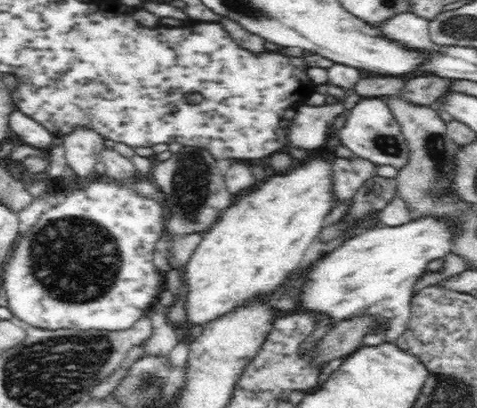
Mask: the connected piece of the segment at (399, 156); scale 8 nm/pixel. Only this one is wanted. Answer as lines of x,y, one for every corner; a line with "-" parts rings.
362,98
346,116
344,126
340,129
333,129
330,126
328,134
338,137
354,156
370,160
376,165
391,165
400,170
406,166
410,155
401,126
390,112
388,103
380,98

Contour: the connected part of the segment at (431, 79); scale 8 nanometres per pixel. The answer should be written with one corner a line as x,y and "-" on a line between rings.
436,75
414,77
408,86
402,90
400,97
418,103
422,106
432,105
442,96
447,96
452,92
454,83
450,78
442,78

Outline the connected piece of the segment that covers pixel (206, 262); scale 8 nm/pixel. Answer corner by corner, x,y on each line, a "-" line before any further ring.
317,158
304,160
304,164
296,164
290,172
280,176
272,176
264,184
259,184
256,190
248,191
246,196
240,196
236,202
222,211
220,220
212,225
210,232
204,234
202,244
195,248
189,261
185,264
183,279
187,282
185,302
186,321
179,323
180,338
191,339
196,331
206,322
232,311
235,307
243,306
258,294
266,294
275,290
292,270
302,266
304,252
320,236
324,229
324,218
332,212
332,208
340,202
336,190
333,190
333,164

